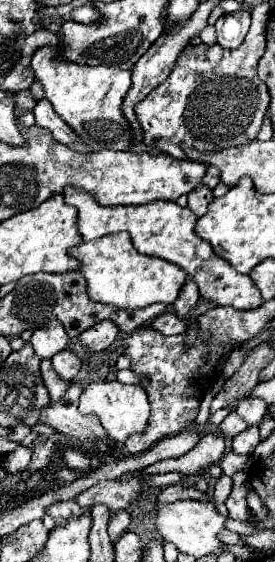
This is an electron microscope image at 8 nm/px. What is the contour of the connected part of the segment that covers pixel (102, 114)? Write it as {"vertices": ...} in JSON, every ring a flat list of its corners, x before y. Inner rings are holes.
{"vertices":[[42,47,32,55,32,69,36,81,44,87,44,97,52,103,54,111,82,137,82,141,94,149,128,151,132,145,132,129,122,115,122,99,128,93,132,81,130,71,118,67,90,67,62,59,58,47]]}

